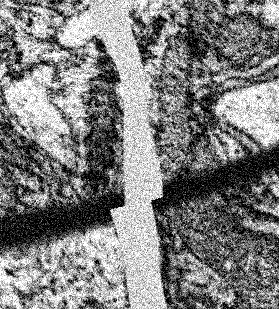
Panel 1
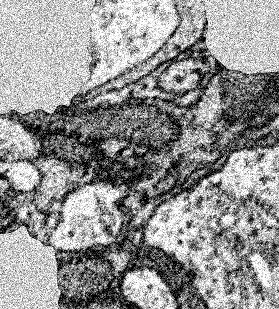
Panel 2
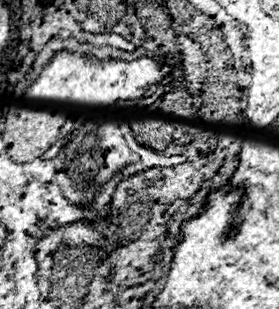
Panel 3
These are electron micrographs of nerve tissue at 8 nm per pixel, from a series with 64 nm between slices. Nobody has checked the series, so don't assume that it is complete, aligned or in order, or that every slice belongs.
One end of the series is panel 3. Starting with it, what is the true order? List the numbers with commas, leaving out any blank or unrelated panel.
3, 1, 2

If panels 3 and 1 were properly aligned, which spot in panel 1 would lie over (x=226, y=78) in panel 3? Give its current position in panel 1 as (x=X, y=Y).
(x=97, y=99)

